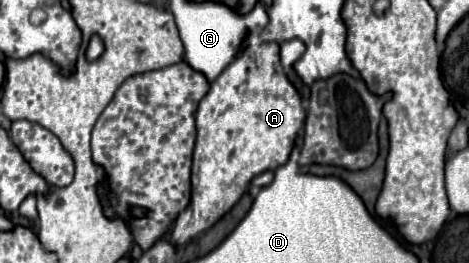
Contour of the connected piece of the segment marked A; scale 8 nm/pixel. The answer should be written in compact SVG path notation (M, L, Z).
M277 43L251 44L247 49L231 61L223 73L211 83L207 95L199 101L197 113L197 143L193 153L193 171L191 171L191 203L177 217L173 229L173 241L183 245L201 231L213 227L247 191L251 179L263 171L275 171L283 163L287 163L297 135L305 125L305 109L301 105L301 97L297 89L289 83L283 67L279 63L279 45Z

